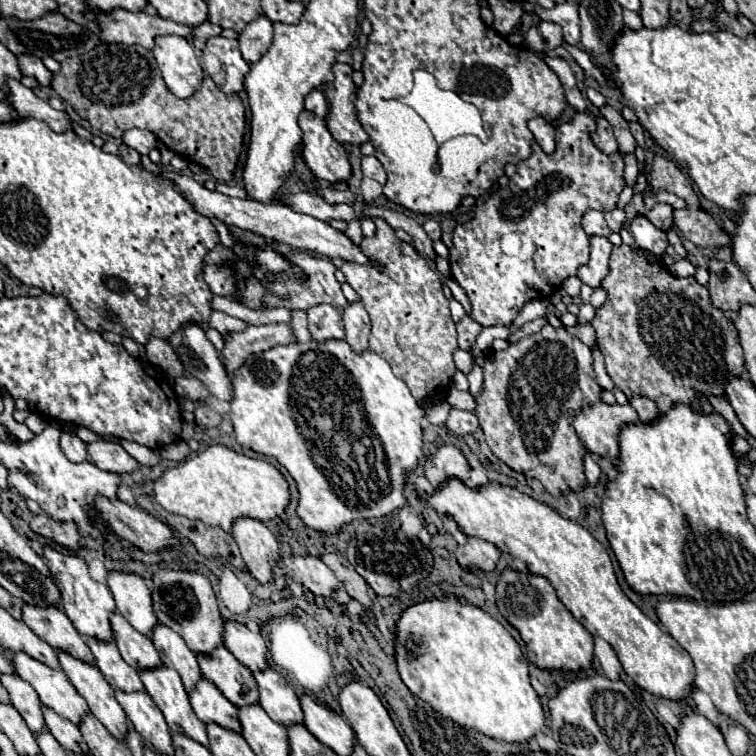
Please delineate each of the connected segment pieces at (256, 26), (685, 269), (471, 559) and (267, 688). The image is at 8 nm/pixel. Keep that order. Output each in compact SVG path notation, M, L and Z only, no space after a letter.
M266 15L254 19L242 31L238 43L240 43L242 57L248 63L256 63L272 43L272 21Z
M678 259L670 267L672 267L672 271L676 271L676 275L694 275L694 271L696 271L696 267L688 259Z
M468 537L464 545L458 545L456 559L462 567L474 565L482 571L494 571L496 561L500 559L500 549L496 545L484 541L484 539Z
M270 667L264 671L254 671L252 675L260 691L258 703L268 713L270 719L276 719L276 723L282 723L282 725L302 723L300 701L294 689L284 679L284 675L280 675L278 671Z

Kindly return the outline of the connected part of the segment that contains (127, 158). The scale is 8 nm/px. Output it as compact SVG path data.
M120 145L120 159L124 163L130 163L130 165L138 165L140 163L140 153L128 145Z

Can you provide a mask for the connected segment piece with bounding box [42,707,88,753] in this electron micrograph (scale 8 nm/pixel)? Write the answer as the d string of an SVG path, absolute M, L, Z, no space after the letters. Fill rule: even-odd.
M42 707L44 713L44 723L48 727L48 731L56 737L56 741L68 749L68 751L84 751L88 753L88 747L78 731L78 727L74 723L70 723L68 719L60 717L56 711L52 711L50 707Z

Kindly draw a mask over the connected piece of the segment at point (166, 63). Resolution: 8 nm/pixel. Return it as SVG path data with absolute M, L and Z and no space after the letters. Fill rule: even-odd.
M178 35L156 37L152 53L158 61L166 87L178 99L188 99L200 89L204 71L194 47L186 39Z

